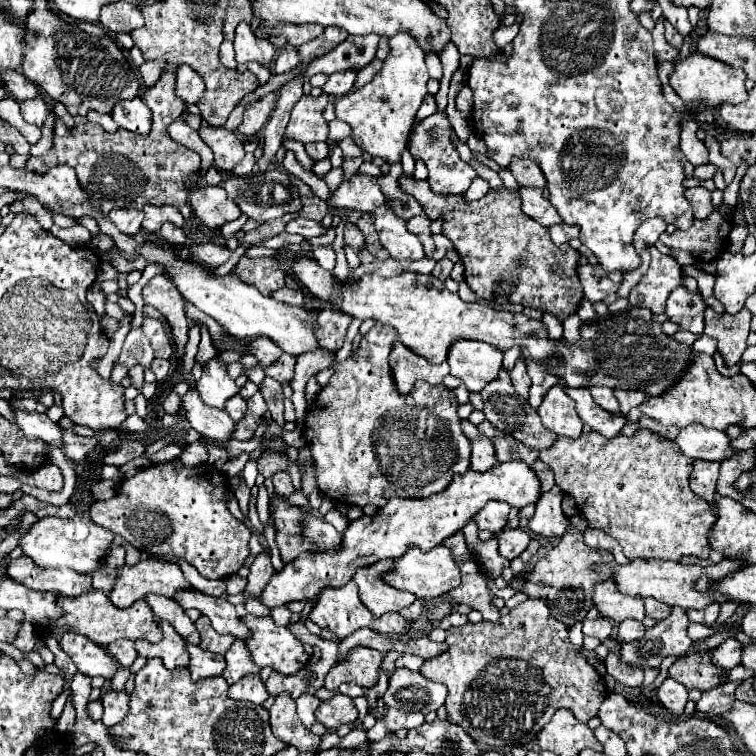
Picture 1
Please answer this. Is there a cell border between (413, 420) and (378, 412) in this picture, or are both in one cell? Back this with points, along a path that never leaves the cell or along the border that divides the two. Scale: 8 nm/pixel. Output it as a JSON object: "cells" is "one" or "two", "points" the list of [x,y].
{"cells":"one","points":[[396,403]]}

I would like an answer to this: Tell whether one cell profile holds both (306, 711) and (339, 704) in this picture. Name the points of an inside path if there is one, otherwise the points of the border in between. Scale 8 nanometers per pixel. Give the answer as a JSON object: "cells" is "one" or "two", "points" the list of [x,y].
{"cells":"two","points":[[321,702],[318,709],[316,709],[315,716],[316,719],[320,723],[323,723],[326,726],[326,729],[328,730]]}

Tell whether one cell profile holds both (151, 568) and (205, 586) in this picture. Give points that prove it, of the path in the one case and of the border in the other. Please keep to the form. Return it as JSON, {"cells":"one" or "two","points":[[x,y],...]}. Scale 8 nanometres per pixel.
{"cells":"two","points":[[162,558],[177,563],[182,568],[185,578],[191,583],[191,588]]}

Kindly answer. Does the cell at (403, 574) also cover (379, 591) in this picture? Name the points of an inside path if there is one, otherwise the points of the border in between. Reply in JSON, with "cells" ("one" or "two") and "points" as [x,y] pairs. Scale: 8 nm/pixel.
{"cells":"two","points":[[395,560],[393,570],[383,574],[384,581],[394,587],[394,589],[411,593],[417,598]]}

